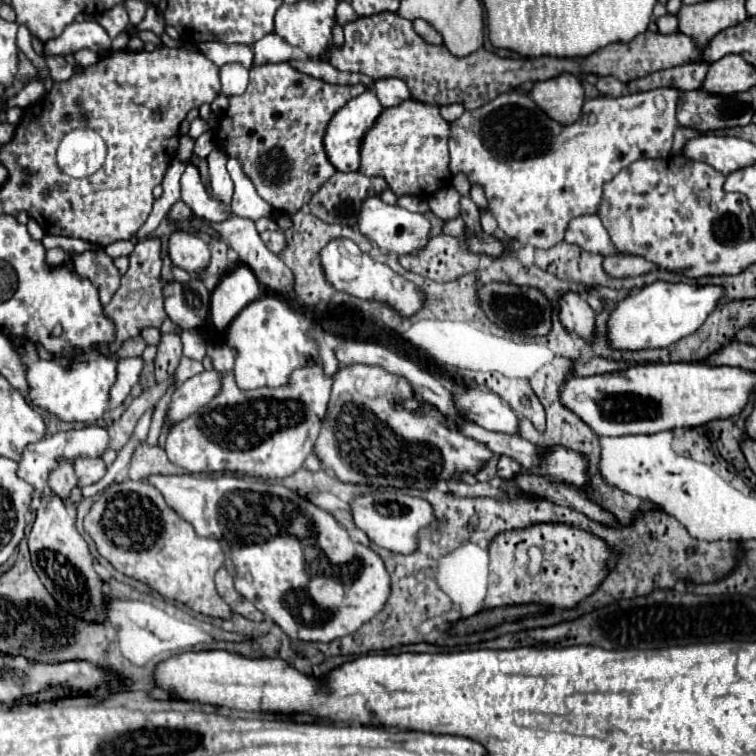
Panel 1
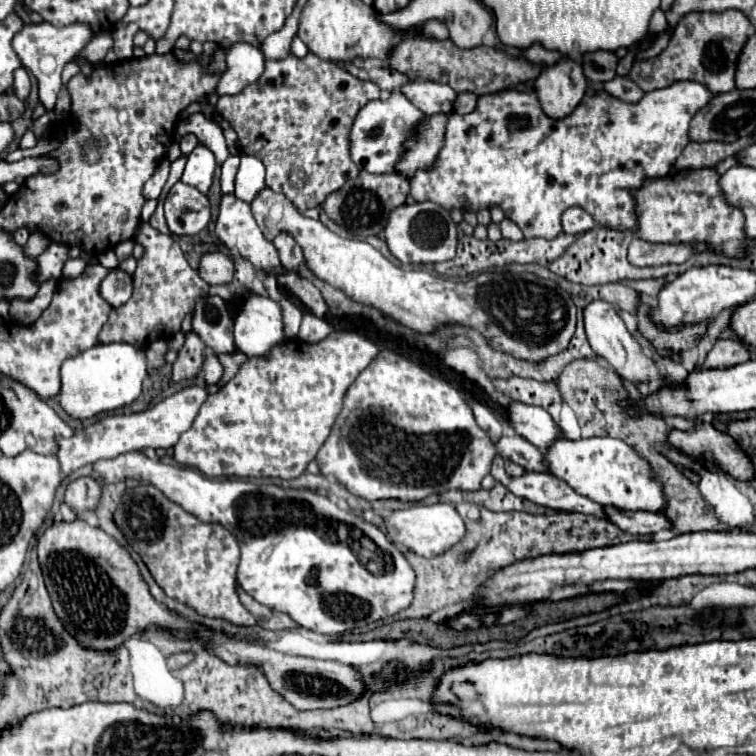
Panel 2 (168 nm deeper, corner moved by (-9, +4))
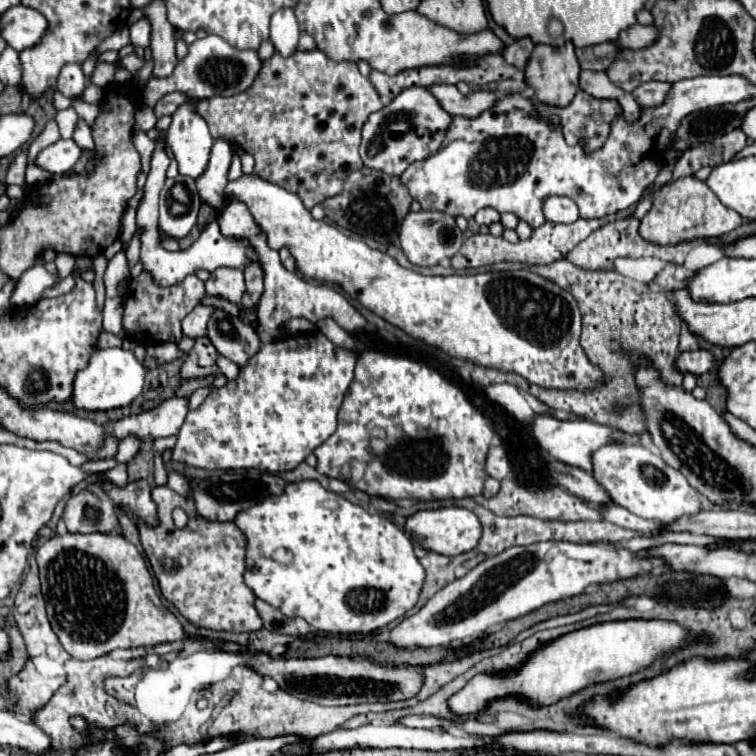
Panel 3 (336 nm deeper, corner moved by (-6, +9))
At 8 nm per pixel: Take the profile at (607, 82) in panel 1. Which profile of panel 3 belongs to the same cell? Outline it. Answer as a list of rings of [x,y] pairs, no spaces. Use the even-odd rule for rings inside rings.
[[[646,82],[634,88],[632,96],[640,106],[658,106],[664,102],[664,96],[668,92],[670,84],[666,82]]]

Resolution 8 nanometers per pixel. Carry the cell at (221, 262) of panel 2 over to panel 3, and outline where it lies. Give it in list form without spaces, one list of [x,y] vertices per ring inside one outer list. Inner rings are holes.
[[[216,268],[206,280],[206,292],[212,296],[222,296],[234,304],[242,302],[246,292],[244,274],[236,268]]]

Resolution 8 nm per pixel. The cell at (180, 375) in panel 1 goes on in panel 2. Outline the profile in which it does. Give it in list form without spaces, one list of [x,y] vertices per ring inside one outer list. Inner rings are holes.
[[[207,353],[205,365],[203,365],[203,375],[205,375],[207,385],[215,385],[215,383],[221,379],[221,375],[223,375],[223,365],[219,363],[219,359],[217,359],[215,353]]]

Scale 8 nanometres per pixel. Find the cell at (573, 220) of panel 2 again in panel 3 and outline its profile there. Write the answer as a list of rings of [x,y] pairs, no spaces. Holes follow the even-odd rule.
[[[552,196],[544,204],[544,216],[550,222],[572,224],[574,220],[580,218],[580,212],[578,212],[578,206],[574,204],[574,200],[570,200],[566,196]]]

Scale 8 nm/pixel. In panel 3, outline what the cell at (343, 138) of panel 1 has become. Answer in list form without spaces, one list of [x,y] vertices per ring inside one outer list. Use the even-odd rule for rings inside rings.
[[[406,88],[388,106],[372,112],[362,126],[360,156],[364,166],[382,170],[390,176],[400,176],[412,162],[434,154],[452,122],[452,116],[440,108],[436,98],[426,88]]]

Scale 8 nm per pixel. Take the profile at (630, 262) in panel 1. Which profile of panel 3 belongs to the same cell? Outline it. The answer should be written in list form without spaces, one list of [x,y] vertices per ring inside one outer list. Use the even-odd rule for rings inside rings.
[[[688,176],[688,178],[678,178],[674,182],[664,184],[656,196],[652,210],[640,220],[640,236],[656,246],[674,246],[680,242],[690,242],[698,238],[718,238],[728,234],[730,230],[738,228],[744,220],[730,208],[726,208],[714,192],[708,188],[706,182]]]

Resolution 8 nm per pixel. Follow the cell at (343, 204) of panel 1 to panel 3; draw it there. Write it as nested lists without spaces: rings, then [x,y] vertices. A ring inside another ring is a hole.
[[[360,168],[346,178],[344,190],[340,194],[322,202],[322,208],[326,216],[340,228],[348,228],[350,232],[356,232],[360,236],[370,236],[378,242],[398,244],[398,228],[402,218],[410,210],[410,202],[410,192],[406,192],[406,186],[396,176],[388,176],[370,168]]]

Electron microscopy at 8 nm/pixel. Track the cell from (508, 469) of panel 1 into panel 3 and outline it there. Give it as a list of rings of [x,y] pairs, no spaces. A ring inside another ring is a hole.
[[[492,444],[488,458],[486,458],[486,472],[496,480],[504,480],[506,474],[510,472],[510,468],[512,466],[510,466],[510,460],[506,456],[506,450],[498,444]]]

